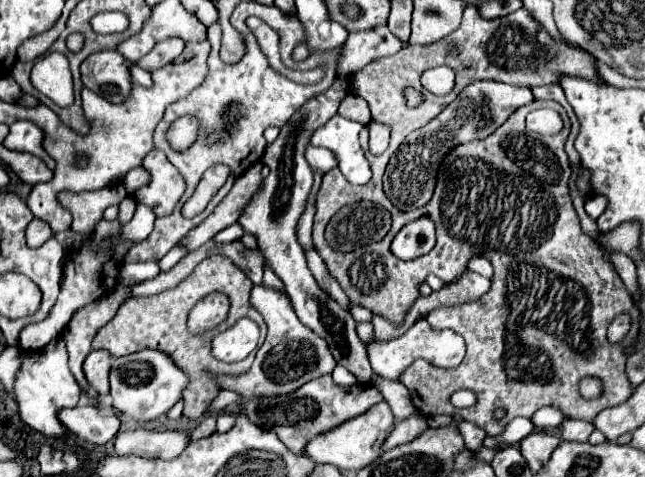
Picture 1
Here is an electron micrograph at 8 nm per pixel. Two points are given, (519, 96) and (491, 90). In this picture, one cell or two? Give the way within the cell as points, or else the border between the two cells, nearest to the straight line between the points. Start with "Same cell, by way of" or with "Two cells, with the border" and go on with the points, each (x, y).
Same cell, by way of (505, 95)

